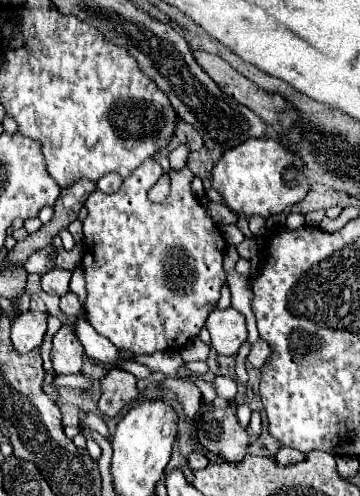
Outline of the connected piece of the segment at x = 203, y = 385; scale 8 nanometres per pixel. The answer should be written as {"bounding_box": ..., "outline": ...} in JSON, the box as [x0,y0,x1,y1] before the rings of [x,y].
{"bounding_box":[184,374,216,402],"outline":[[[192,374],[192,376],[184,376],[184,378],[190,380],[190,382],[194,382],[194,384],[198,386],[204,402],[212,402],[212,400],[216,398],[216,392],[214,392],[214,388],[212,388],[210,382],[204,382],[200,376],[194,376],[194,374]]]}

